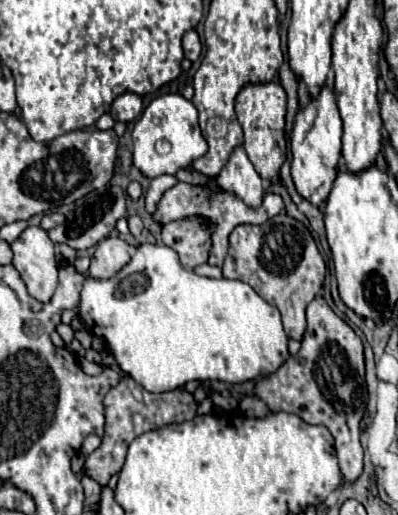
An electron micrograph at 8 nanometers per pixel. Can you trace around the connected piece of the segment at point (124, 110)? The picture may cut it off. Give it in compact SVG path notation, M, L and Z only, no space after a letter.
M132 92L118 96L110 108L110 116L116 122L124 122L124 124L132 122L140 112L142 112L142 100L138 94L132 94Z

